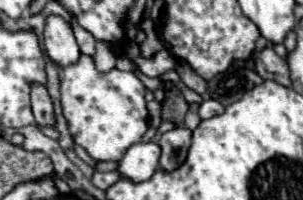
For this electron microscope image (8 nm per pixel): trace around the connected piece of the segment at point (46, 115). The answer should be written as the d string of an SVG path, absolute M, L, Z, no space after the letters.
M32 85L30 97L32 97L32 113L34 113L36 123L42 127L54 125L54 109L52 109L52 101L50 101L46 87L44 85Z

